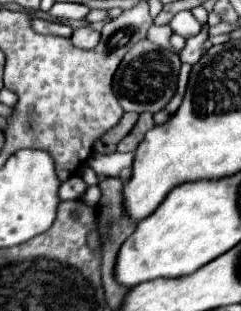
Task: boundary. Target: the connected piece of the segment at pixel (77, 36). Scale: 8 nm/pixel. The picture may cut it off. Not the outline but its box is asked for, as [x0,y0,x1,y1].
[71,26,99,50]

